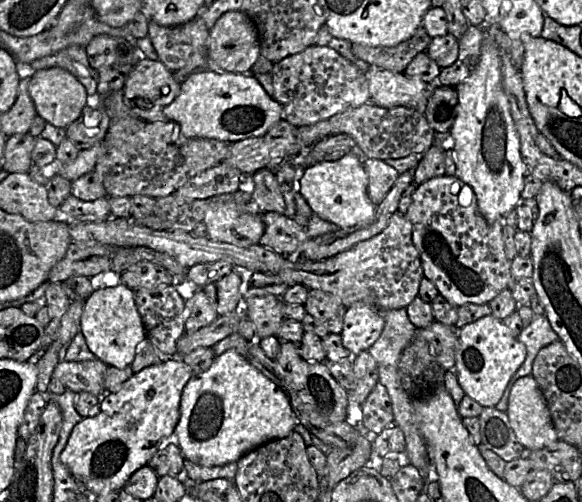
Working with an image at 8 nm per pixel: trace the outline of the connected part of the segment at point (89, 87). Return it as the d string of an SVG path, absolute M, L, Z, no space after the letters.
M73 45L52 55L37 59L29 65L17 63L20 79L31 77L40 69L59 67L67 70L85 87L89 97L97 94L99 73L94 69L87 58L85 47Z

